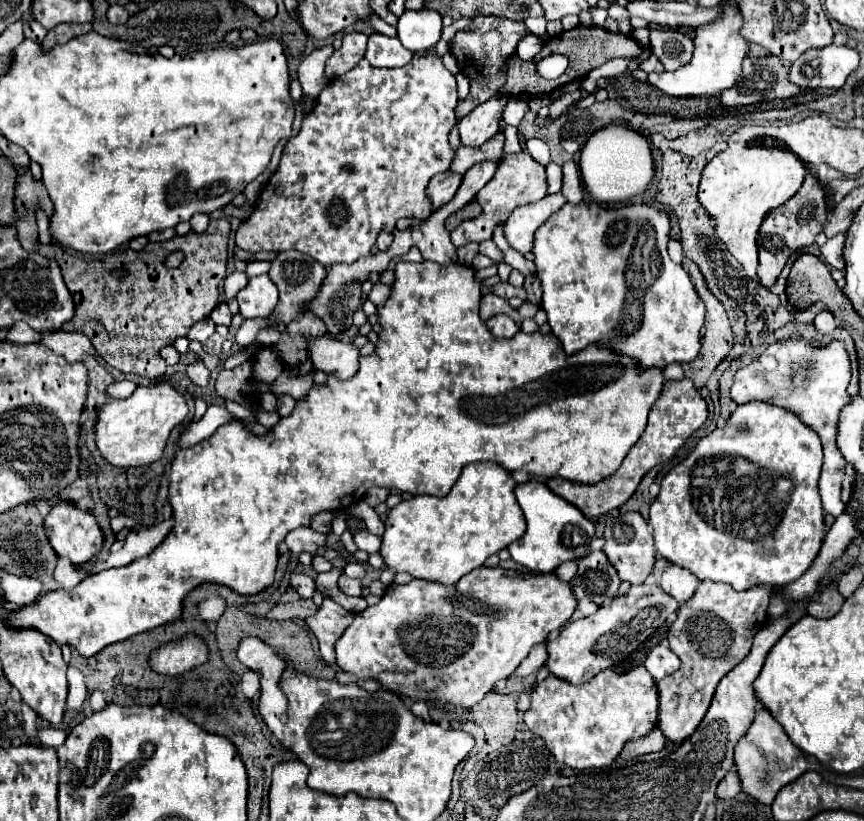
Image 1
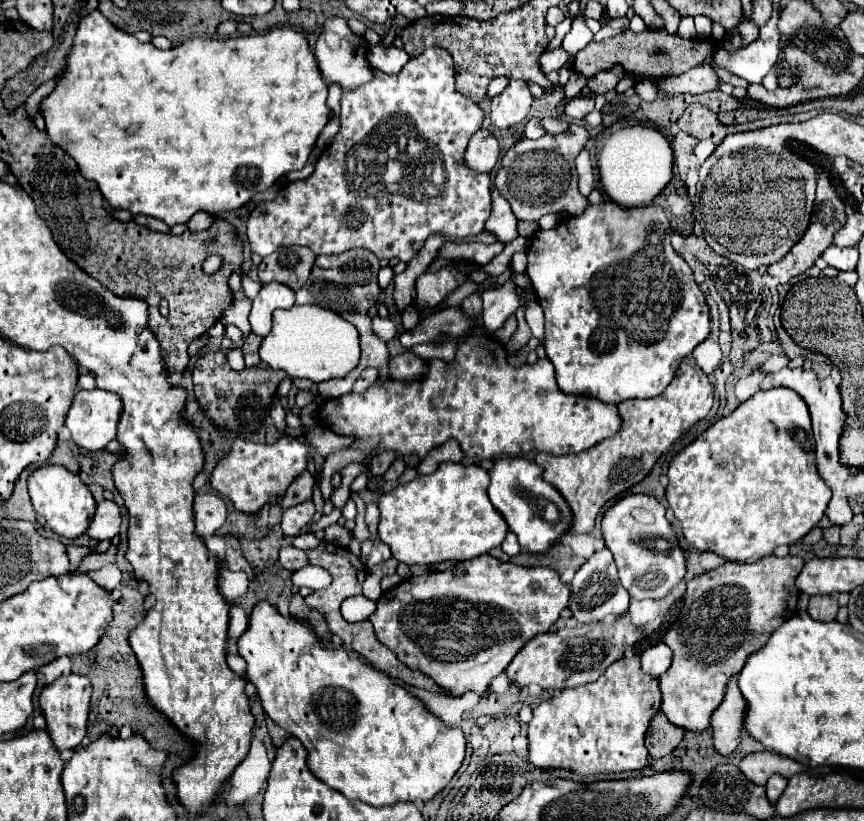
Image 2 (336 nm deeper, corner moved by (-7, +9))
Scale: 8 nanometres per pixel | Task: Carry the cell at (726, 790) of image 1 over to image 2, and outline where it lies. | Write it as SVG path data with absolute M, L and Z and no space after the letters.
M764 750L764 752L754 752L754 754L744 756L742 762L740 762L740 770L744 772L744 776L748 780L752 780L754 784L764 786L766 780L776 772L790 778L798 772L805 771L806 766L792 758L786 758L786 756L772 754L768 750Z

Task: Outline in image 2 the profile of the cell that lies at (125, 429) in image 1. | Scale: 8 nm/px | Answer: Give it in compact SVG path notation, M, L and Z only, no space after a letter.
M80 390L70 406L68 418L66 418L66 426L72 432L72 440L88 450L88 452L98 452L104 450L108 442L112 442L116 438L116 428L120 422L120 412L122 412L122 400L112 394L112 392L104 392L104 390Z

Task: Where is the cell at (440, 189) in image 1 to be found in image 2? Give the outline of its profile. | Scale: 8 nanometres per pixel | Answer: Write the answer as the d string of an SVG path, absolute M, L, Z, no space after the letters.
M480 128L470 138L464 156L466 156L466 162L464 164L468 168L472 168L474 172L480 172L480 174L490 174L492 168L498 162L500 148L498 148L496 138L486 128Z

